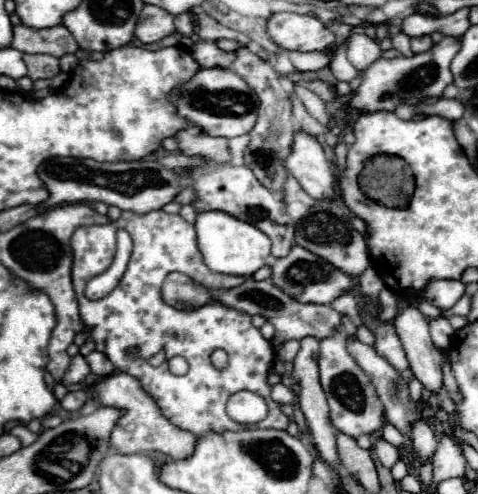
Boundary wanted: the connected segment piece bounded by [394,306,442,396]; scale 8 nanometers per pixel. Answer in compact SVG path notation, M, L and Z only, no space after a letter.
M408 306L394 318L394 322L400 340L404 342L404 350L414 376L438 396L442 388L442 354L430 340L424 314L418 308Z

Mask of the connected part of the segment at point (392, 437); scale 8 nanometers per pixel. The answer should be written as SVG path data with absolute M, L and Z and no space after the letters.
M386 422L386 424L382 426L382 438L388 440L388 442L392 442L396 448L400 448L400 446L404 444L404 436L402 436L402 432L400 432L396 426L392 426L390 422Z

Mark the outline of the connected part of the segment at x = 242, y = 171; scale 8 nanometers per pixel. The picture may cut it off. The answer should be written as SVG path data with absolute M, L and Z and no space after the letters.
M208 164L204 168L196 168L190 172L190 178L194 180L194 188L198 192L198 200L194 204L196 212L202 210L222 210L228 212L240 220L246 220L250 224L254 224L256 228L260 228L270 240L272 240L272 256L274 258L284 258L294 242L294 222L292 218L286 214L286 206L282 202L282 198L276 192L270 192L268 188L264 188L256 176L252 174L252 170L248 170L246 166L214 166Z

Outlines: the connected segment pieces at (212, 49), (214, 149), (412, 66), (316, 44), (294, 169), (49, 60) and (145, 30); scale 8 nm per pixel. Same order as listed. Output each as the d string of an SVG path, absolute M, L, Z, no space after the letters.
M196 42L190 46L190 56L202 66L202 68L208 68L208 66L224 66L224 68L230 68L232 60L234 60L234 54L232 52L222 52L216 48L214 42Z
M196 126L180 130L176 134L176 140L178 140L178 150L184 156L208 158L210 162L226 162L230 158L226 138L212 138L202 130L196 130Z
M444 36L438 44L434 44L428 52L414 54L410 58L380 58L368 70L364 70L364 80L352 94L352 108L364 110L364 112L376 112L376 110L394 110L400 102L404 102L410 96L442 96L448 84L454 82L450 72L450 62L458 54L462 46L460 38Z
M278 12L268 20L270 38L284 50L314 52L324 50L334 42L334 32L310 14Z
M298 130L292 140L292 152L284 160L284 168L312 198L336 198L336 174L330 168L320 142Z
M24 54L24 62L28 66L28 78L40 80L40 78L54 78L60 72L60 62L54 56L48 54Z
M146 4L136 26L136 38L148 44L158 42L170 34L174 34L174 16L158 6Z

